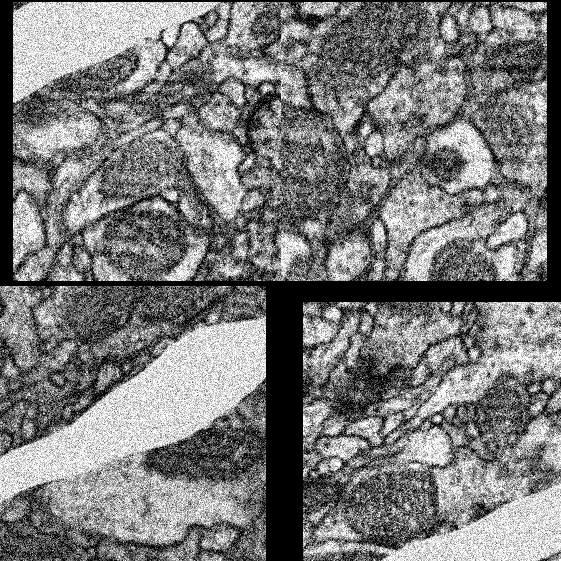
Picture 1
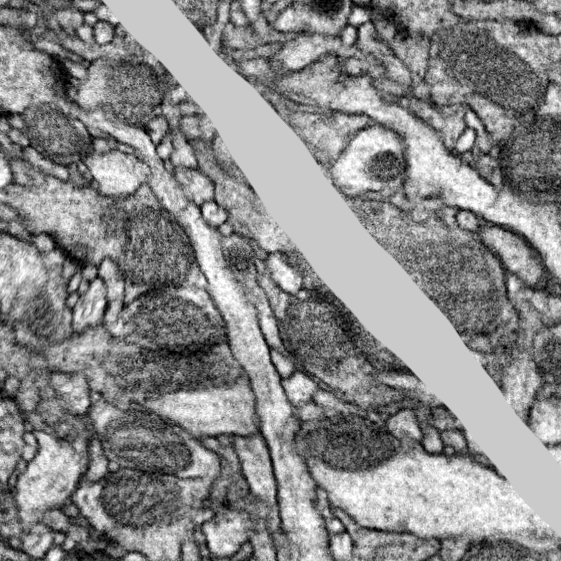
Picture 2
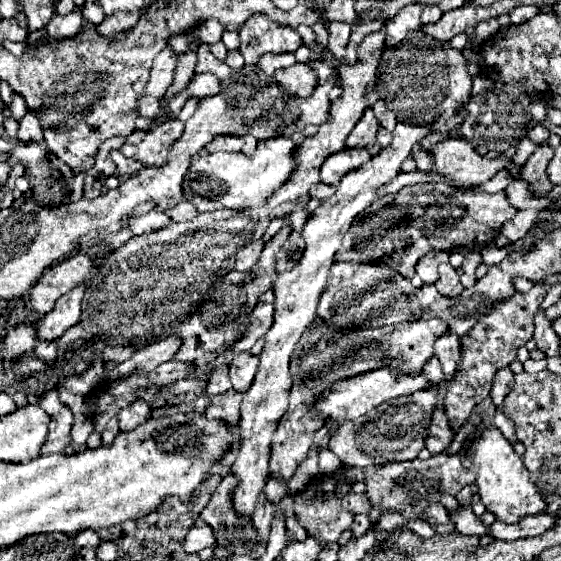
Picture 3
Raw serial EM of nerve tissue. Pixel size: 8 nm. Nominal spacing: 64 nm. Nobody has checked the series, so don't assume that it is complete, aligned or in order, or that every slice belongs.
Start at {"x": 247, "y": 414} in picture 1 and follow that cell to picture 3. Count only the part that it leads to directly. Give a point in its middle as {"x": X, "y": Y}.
{"x": 353, "y": 397}

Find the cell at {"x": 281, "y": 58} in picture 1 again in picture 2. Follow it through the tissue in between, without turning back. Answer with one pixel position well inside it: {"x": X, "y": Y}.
{"x": 557, "y": 105}

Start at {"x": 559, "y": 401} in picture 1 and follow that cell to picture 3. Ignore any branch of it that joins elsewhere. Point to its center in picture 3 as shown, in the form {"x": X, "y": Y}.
{"x": 534, "y": 169}

